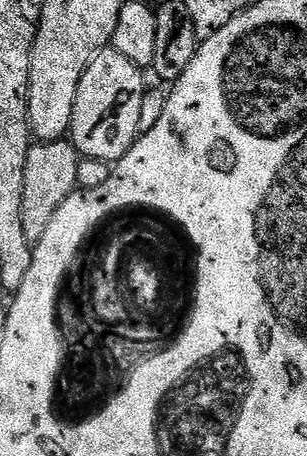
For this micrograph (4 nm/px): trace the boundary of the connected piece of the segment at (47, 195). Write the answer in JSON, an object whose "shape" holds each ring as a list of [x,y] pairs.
{"shape":[[[69,139],[47,140],[31,143],[28,150],[28,162],[24,162],[24,234],[32,245],[44,238],[44,230],[48,230],[48,222],[52,222],[52,214],[60,210],[60,206],[78,188],[78,161],[80,153]]]}

